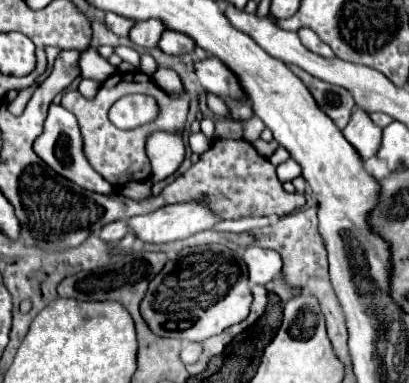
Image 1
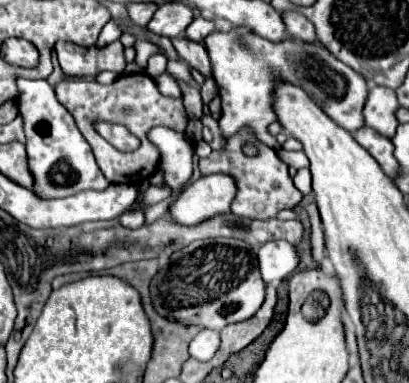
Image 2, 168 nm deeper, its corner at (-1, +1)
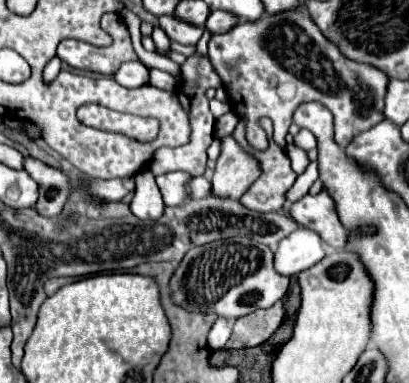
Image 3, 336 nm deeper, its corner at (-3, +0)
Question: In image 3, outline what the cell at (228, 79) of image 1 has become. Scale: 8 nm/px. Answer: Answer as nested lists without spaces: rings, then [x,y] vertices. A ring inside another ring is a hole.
[[[163,15],[159,17],[159,27],[169,35],[171,41],[183,43],[183,45],[197,45],[197,41],[203,35],[203,29],[197,25],[191,25],[175,15]]]

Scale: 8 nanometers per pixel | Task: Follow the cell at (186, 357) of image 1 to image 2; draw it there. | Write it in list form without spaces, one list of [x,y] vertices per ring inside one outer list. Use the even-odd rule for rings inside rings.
[[[201,330],[189,344],[189,354],[199,362],[207,362],[213,358],[217,348],[219,348],[219,332]]]

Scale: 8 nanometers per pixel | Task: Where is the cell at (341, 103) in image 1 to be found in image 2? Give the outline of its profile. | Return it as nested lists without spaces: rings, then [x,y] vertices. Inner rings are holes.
[[[233,28],[229,32],[211,32],[205,38],[205,48],[213,64],[213,78],[221,96],[221,118],[217,120],[223,138],[235,136],[243,126],[253,130],[259,142],[279,150],[277,140],[267,132],[267,126],[277,120],[269,96],[273,92],[273,82],[281,76],[297,86],[301,86],[325,112],[347,132],[355,132],[363,126],[363,104],[365,80],[353,68],[335,60],[321,44],[305,44],[299,40],[273,44],[245,28]]]

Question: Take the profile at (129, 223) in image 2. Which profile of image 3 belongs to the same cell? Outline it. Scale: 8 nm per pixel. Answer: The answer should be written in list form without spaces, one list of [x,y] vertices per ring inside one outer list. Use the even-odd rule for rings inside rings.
[[[151,171],[137,173],[135,183],[137,183],[137,189],[135,189],[135,195],[129,203],[131,213],[139,219],[153,219],[155,221],[155,217],[161,217],[163,209],[165,209],[159,187],[155,183],[155,175]]]

